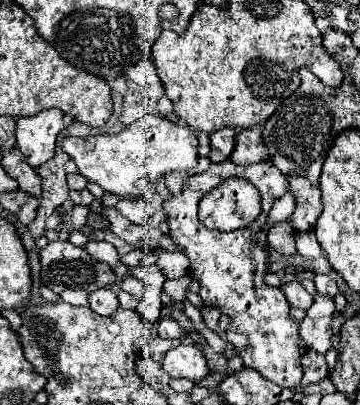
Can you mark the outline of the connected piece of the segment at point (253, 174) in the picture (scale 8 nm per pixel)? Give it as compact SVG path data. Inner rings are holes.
M223 160L223 162L213 162L201 174L189 176L183 184L183 190L179 194L171 194L163 202L163 210L167 214L169 238L189 258L189 262L191 262L189 264L189 276L201 284L199 296L203 298L205 306L207 308L219 308L221 314L227 314L231 318L231 324L225 330L225 338L241 352L243 364L253 366L263 378L267 378L267 380L271 380L271 382L275 382L283 388L297 388L301 378L303 378L303 368L301 368L299 358L305 350L305 346L301 344L301 340L297 336L299 324L289 320L289 302L287 302L285 294L279 288L265 284L265 274L269 270L269 250L271 248L269 248L269 244L259 244L257 242L257 234L263 230L263 224L267 222L267 216L273 208L273 202L277 198L281 198L287 190L289 190L289 176L283 174L273 162L255 162L255 164L247 164L247 166L237 166L231 160ZM229 176L243 176L243 178L255 182L255 186L259 186L259 192L263 196L263 214L247 228L239 228L239 230L231 230L231 232L211 230L211 228L203 226L201 220L197 218L197 204L209 190L213 190L219 182L223 182Z

